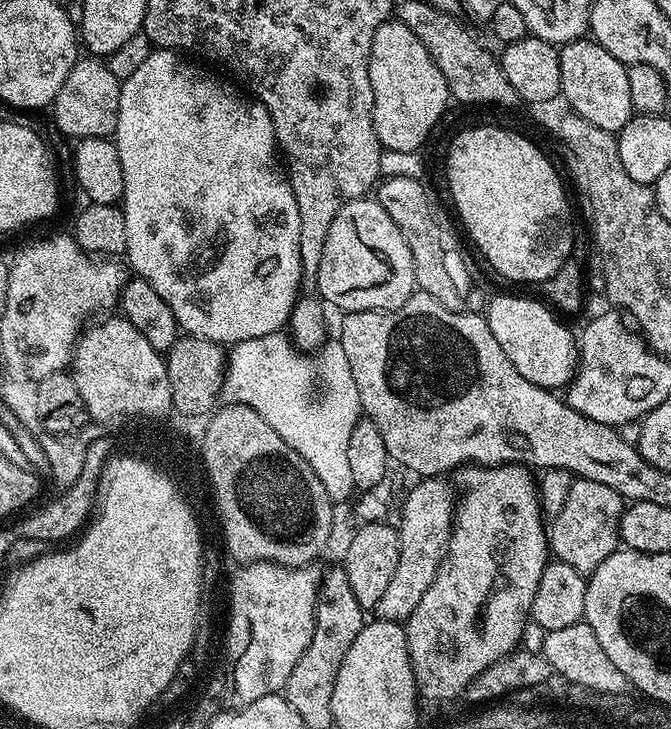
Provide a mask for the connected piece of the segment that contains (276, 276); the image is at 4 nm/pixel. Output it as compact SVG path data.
M156 48L150 52L142 66L139 66L138 70L130 74L120 85L114 143L118 150L118 158L122 162L124 179L122 197L122 211L126 222L124 252L126 257L128 256L127 267L131 271L133 268L136 271L133 273L139 279L150 282L150 286L158 290L162 302L166 302L166 306L174 310L174 318L187 335L206 338L221 346L231 346L243 340L281 331L292 317L294 306L302 295L300 284L302 285L304 280L302 254L298 248L299 235L302 234L302 218L298 218L298 202L294 202L294 190L288 181L287 171L278 159L274 122L264 105L255 98L249 98L243 91L240 93L234 85L227 84L226 81L219 80L218 77L211 76L210 73L203 72L202 69L195 68L184 60L187 59L173 49Z

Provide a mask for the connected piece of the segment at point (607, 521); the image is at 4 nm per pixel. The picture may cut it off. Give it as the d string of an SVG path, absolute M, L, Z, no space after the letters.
M573 479L570 494L558 515L551 517L548 543L550 552L559 563L574 566L585 578L592 575L610 554L621 547L620 516L624 512L626 501L610 486L602 486L602 482Z

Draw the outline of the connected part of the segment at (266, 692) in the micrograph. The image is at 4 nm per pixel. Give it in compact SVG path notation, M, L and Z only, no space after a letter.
M265 560L237 568L240 569L232 580L232 597L228 600L227 676L222 699L232 710L250 706L250 702L258 702L258 698L275 696L283 689L286 678L290 678L294 666L298 666L298 658L302 658L302 654L306 654L306 646L310 646L316 621L316 595L322 575L321 569L316 569L316 566L283 568L281 564Z

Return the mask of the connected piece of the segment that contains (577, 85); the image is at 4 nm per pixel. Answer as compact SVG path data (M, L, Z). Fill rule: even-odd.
M591 38L571 40L559 49L562 82L560 96L569 104L571 111L577 116L586 118L586 122L594 122L594 126L602 126L602 130L618 134L626 122L634 115L630 102L630 80L628 65L614 58L610 50Z

